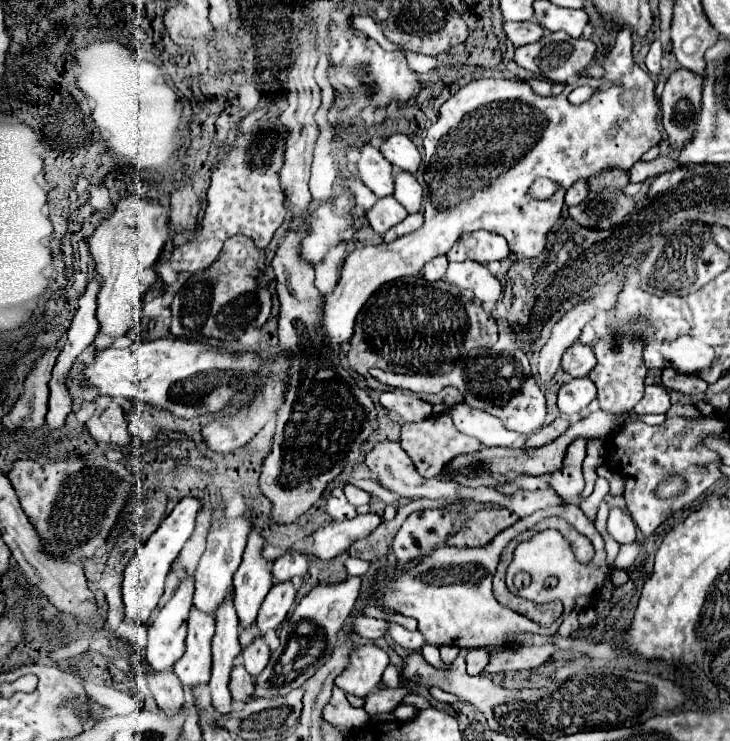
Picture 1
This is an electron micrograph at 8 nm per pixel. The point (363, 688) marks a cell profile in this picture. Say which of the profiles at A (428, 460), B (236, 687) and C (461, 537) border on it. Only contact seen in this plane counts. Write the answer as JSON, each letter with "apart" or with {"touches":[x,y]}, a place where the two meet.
{"A":"apart","B":"apart","C":"apart"}

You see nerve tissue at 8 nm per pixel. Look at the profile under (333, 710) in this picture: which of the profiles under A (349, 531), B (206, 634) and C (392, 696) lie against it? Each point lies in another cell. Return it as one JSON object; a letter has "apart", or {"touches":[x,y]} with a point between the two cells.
{"A":"apart","B":"apart","C":{"touches":[366,712]}}

